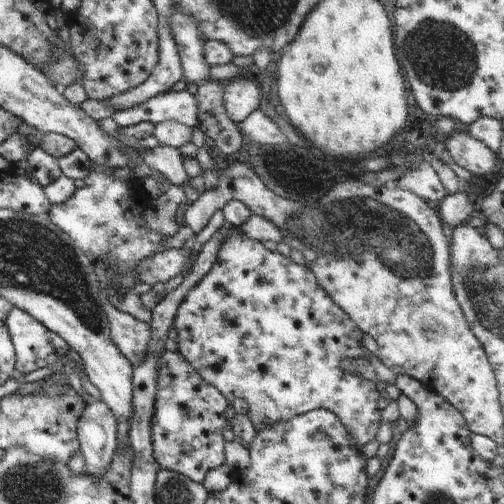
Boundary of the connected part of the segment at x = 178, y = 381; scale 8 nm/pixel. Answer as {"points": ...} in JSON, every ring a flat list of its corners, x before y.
{"points":[[163,352,159,356,155,404,151,416,151,444,155,462,161,470,179,472,197,484,203,484,205,474,217,466,223,466,223,430,227,418,223,410,229,406,227,398,217,392,215,386,205,384,197,370,179,354]]}

